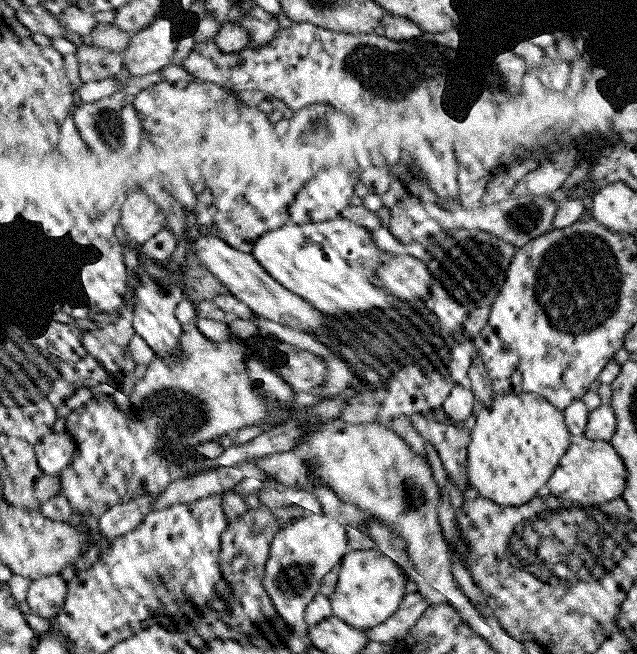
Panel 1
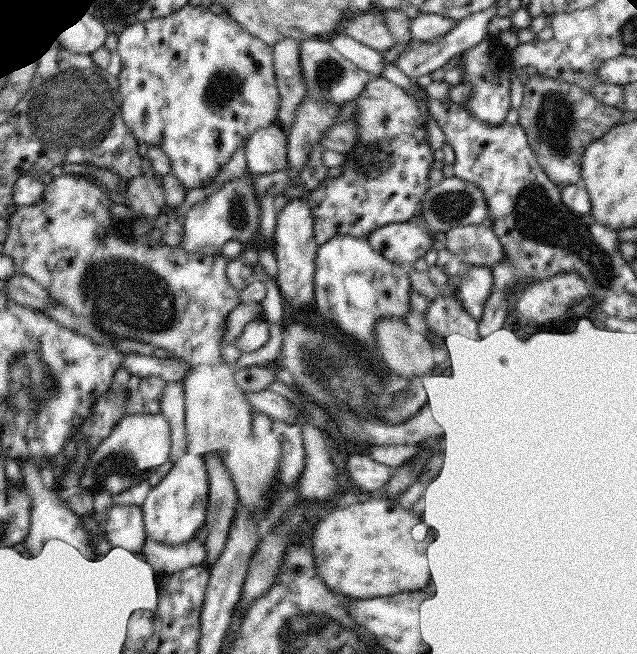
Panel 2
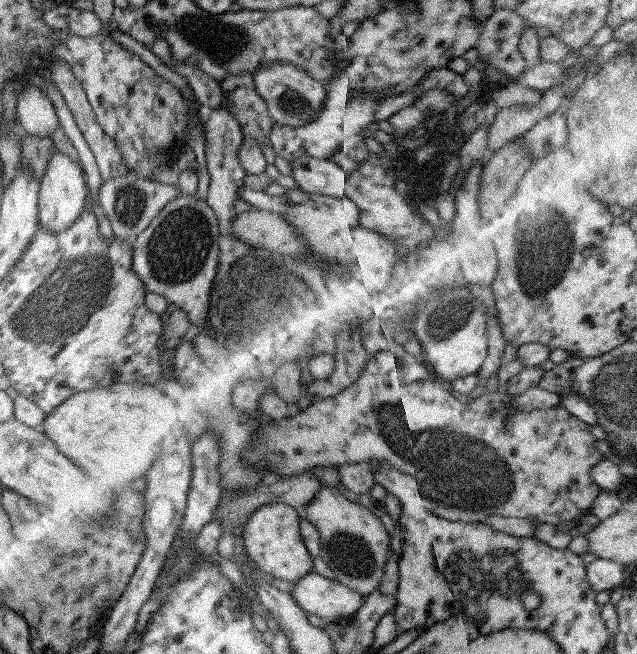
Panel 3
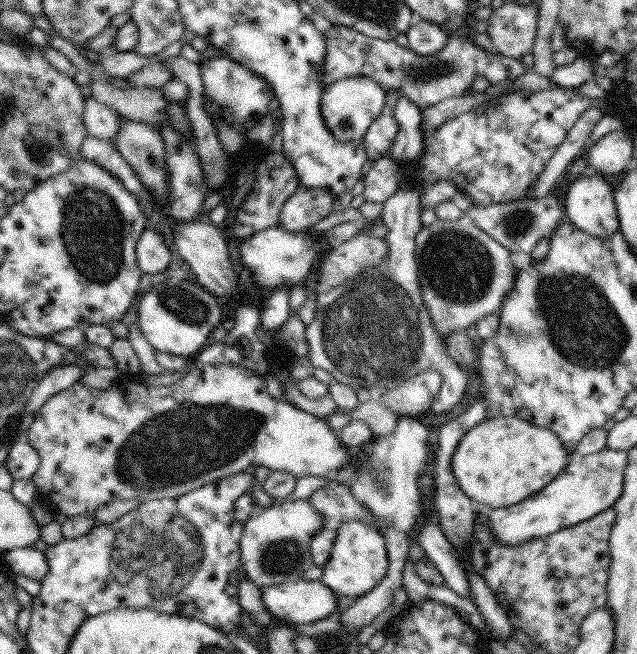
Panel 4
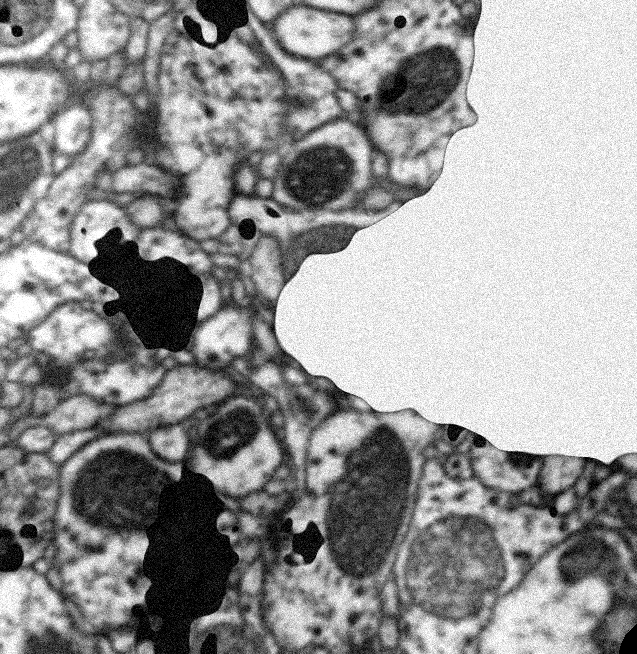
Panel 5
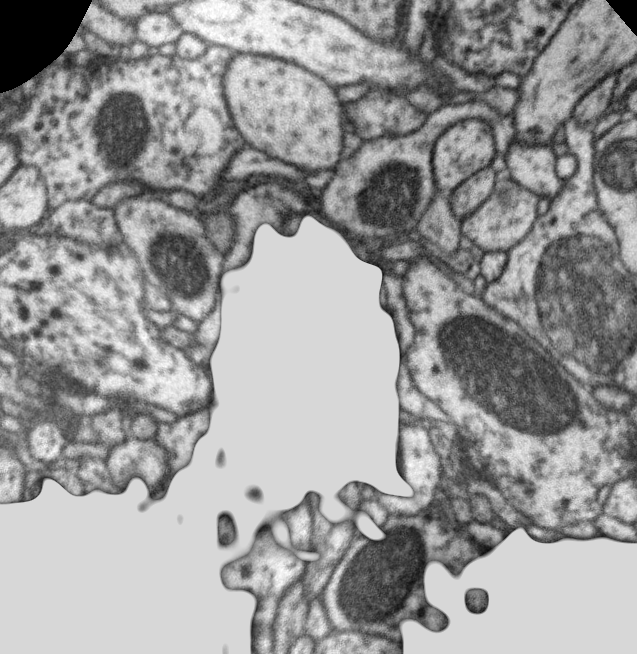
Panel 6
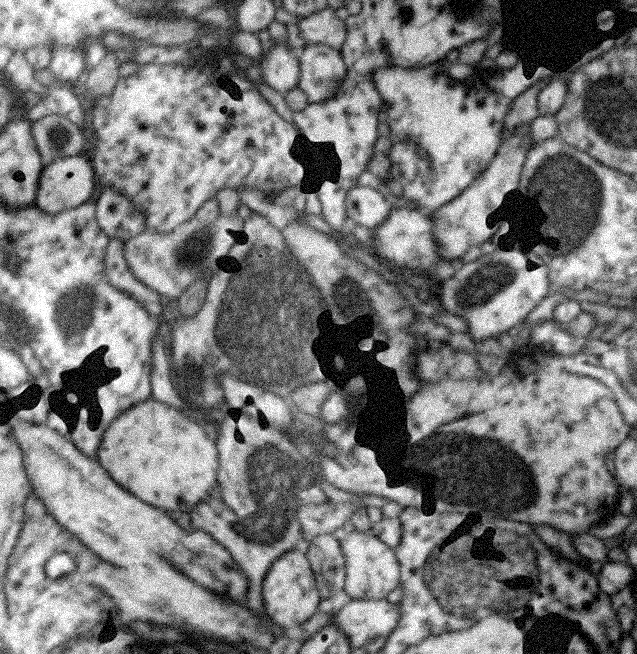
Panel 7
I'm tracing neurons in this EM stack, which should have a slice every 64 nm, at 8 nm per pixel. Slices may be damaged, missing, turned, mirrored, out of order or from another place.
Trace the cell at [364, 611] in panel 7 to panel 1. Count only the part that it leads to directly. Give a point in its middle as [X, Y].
[334, 639]

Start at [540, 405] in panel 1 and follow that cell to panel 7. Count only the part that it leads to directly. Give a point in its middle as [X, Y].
[159, 457]

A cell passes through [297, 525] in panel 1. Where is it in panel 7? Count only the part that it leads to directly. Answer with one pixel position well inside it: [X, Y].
[370, 569]

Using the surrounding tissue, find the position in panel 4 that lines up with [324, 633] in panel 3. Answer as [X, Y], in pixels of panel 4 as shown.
[310, 639]

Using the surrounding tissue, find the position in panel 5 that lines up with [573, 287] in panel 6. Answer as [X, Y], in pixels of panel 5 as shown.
[457, 553]

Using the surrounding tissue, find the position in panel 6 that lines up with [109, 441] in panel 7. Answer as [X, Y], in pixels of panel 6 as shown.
[239, 77]

